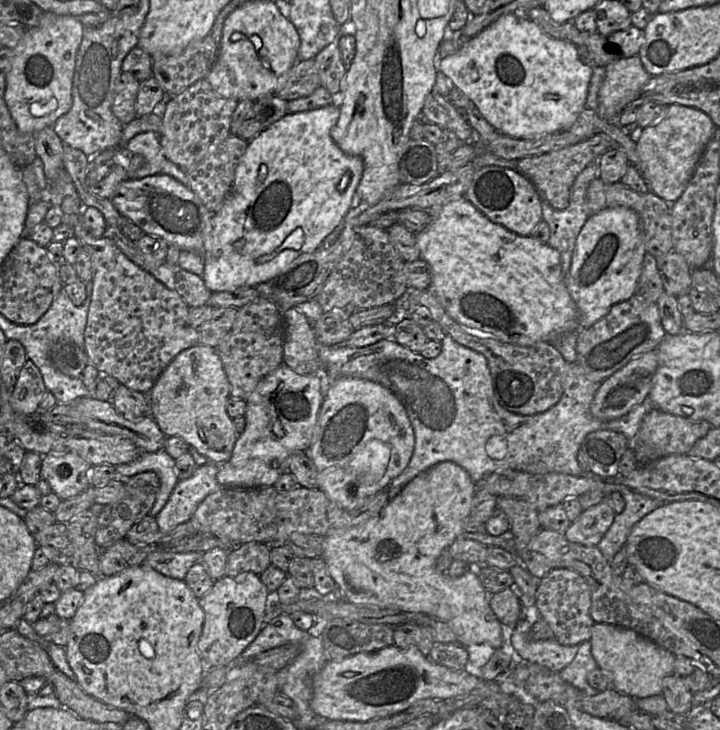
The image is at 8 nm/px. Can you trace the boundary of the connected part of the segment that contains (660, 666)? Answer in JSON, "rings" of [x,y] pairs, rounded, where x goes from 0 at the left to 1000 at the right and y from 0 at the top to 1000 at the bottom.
{"rings":[[[826,852],[818,878],[831,915],[849,925],[850,941],[879,956],[918,951],[921,930],[936,923],[938,897],[878,862]]]}

